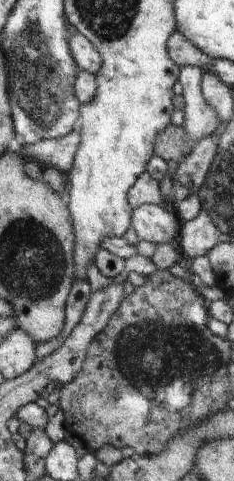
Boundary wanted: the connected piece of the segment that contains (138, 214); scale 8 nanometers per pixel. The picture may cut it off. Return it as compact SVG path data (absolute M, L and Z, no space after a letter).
M143 204L131 211L131 227L138 241L177 246L180 221L173 207Z

